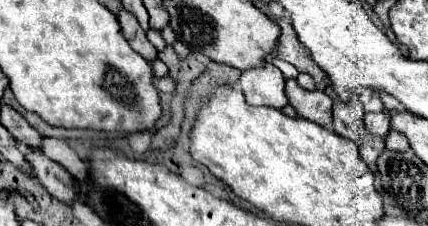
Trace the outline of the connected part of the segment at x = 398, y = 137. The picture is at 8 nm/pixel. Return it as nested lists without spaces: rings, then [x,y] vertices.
[[[389,131],[389,135],[387,135],[387,139],[385,139],[385,147],[389,149],[389,151],[409,151],[409,143],[407,143],[407,139],[401,135],[401,133],[397,133],[397,131]]]

